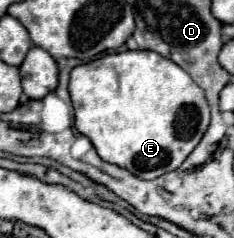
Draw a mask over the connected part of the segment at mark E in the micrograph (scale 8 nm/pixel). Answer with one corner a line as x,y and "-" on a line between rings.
154,51
106,53
86,65
74,67
70,73
70,97
76,111
76,129
92,141
98,155
140,179
156,179
178,169
210,125
210,107
204,91
182,67

